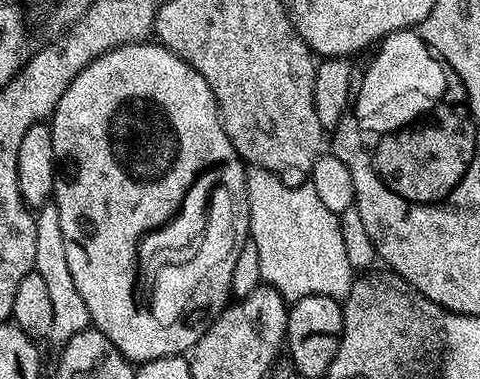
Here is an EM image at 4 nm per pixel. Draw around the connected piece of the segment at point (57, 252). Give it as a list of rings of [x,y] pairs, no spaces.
[[[49,201],[35,212],[36,233],[34,237],[34,270],[42,277],[46,285],[46,294],[50,296],[50,309],[54,313],[54,325],[51,342],[63,345],[74,333],[89,330],[90,320],[86,301],[74,286],[74,277],[70,277],[70,264],[66,261],[66,237],[62,237],[62,221],[58,217],[55,202]]]

